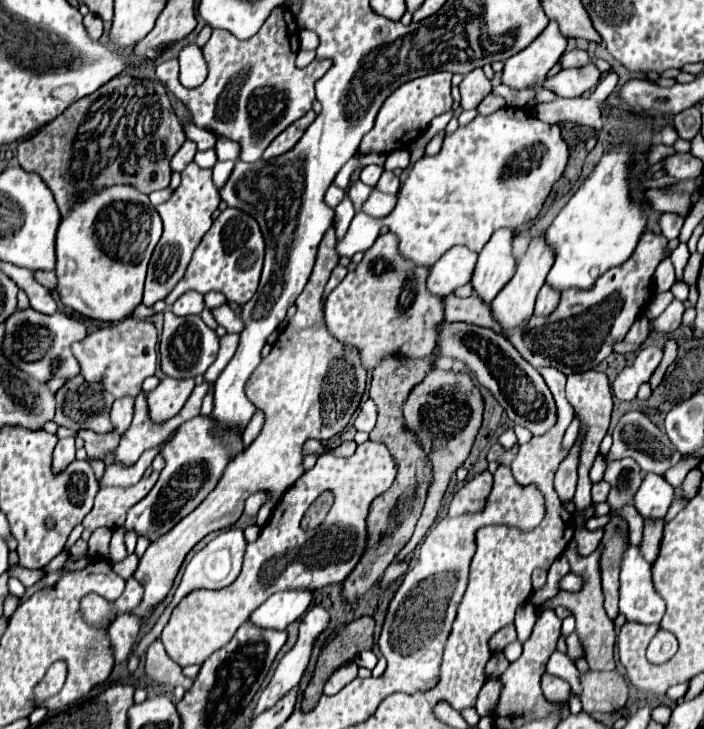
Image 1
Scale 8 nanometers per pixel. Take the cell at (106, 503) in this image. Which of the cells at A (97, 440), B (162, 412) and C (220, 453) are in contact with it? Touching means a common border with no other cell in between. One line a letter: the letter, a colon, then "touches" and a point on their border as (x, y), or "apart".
A: apart
B: apart
C: touches (138, 501)

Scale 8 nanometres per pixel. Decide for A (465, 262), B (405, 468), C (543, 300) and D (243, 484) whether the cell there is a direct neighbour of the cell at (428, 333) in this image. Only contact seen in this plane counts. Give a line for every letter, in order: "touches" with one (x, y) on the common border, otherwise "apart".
A: touches (426, 286)
B: touches (403, 357)
C: apart
D: touches (341, 341)

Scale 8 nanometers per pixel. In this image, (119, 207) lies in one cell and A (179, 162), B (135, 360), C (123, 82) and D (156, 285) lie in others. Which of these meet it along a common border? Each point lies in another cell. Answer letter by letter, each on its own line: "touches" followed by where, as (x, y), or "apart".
A: apart
B: touches (117, 321)
C: touches (104, 190)
D: touches (152, 252)

